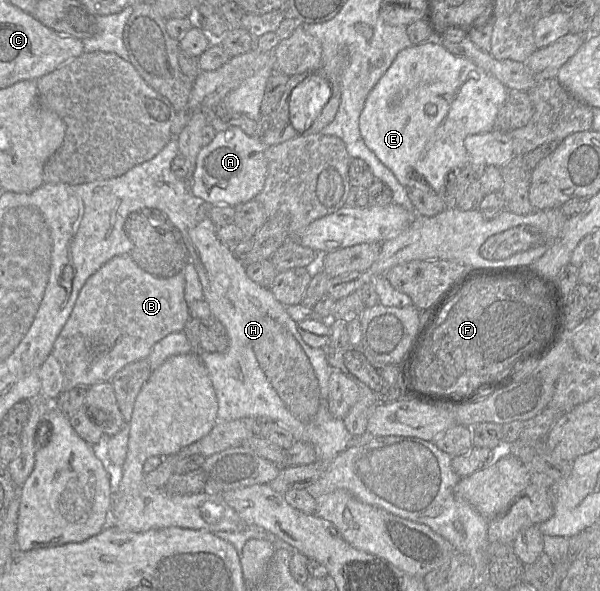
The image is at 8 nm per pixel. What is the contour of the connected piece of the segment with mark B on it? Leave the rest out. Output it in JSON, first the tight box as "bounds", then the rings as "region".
{"bounds":[52,254,190,391],"region":[[[129,254],[116,256],[106,262],[86,280],[67,322],[54,342],[52,355],[61,365],[62,391],[111,381],[127,364],[147,359],[153,346],[162,338],[181,332],[190,317],[184,288],[184,272],[170,278],[158,278],[141,269]]]}

